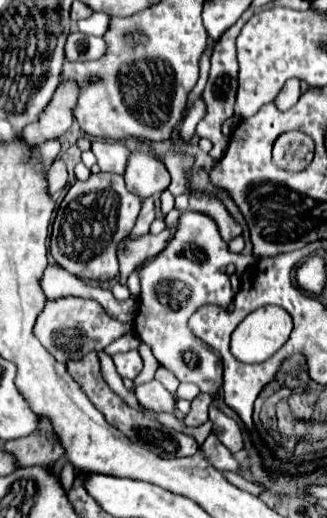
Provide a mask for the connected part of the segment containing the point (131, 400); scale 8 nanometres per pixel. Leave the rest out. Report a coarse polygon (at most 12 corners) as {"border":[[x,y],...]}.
{"border":[[98,352],[103,378],[109,387],[132,409],[138,407],[136,395],[130,393],[116,371],[112,357]]}

